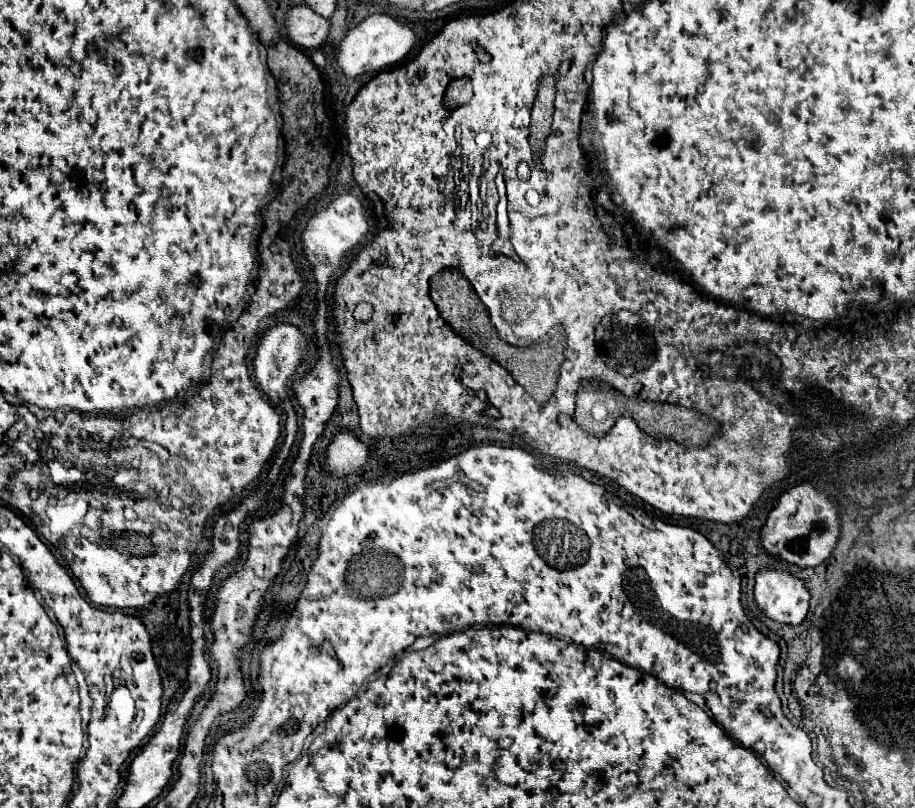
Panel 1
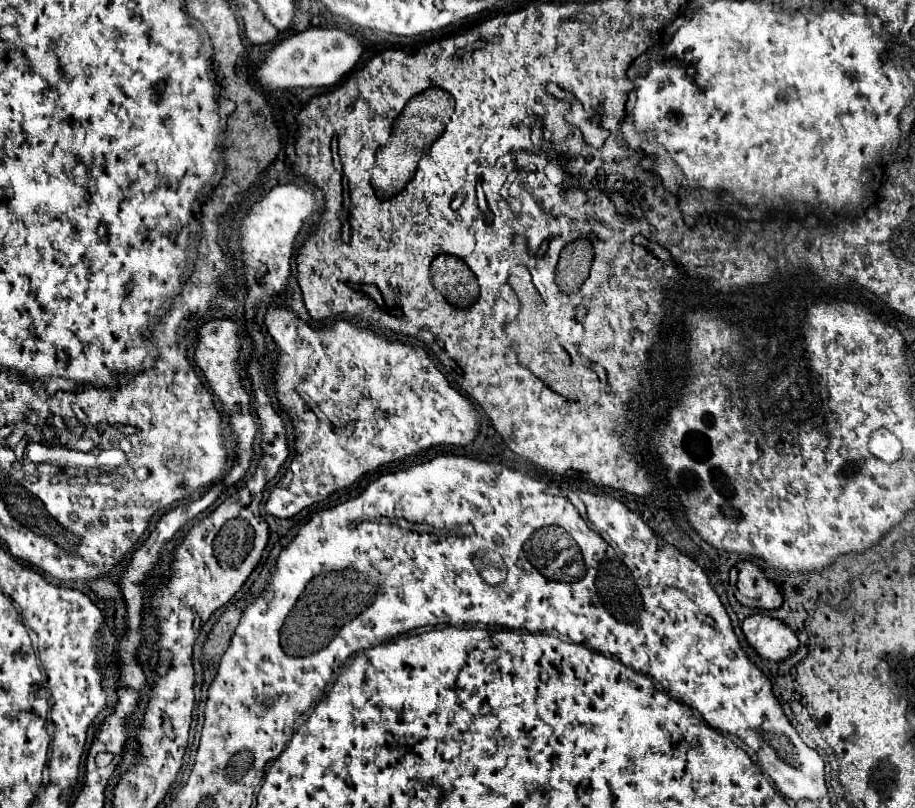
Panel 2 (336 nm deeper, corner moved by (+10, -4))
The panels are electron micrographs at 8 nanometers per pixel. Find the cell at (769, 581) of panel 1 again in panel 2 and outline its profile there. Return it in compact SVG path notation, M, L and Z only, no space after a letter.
M752 614L742 622L746 642L758 652L760 658L782 662L798 650L796 634L780 620Z

